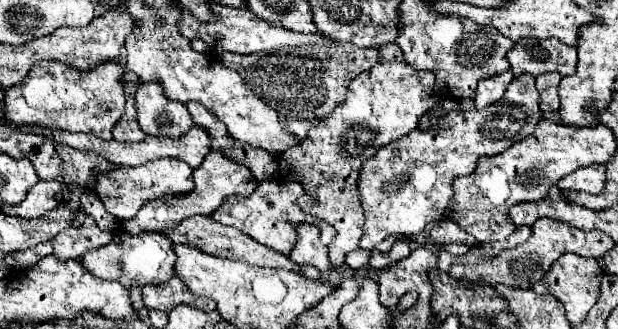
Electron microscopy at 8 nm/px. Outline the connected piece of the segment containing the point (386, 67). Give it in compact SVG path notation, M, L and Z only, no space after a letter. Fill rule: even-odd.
M395 42L379 46L377 52L379 62L351 82L345 102L341 102L323 124L311 128L301 144L279 156L281 170L305 186L305 196L299 198L301 210L329 222L337 230L337 238L329 244L333 266L341 266L345 254L359 248L363 234L365 214L361 210L361 196L357 194L361 164L371 158L379 146L415 130L419 116L439 102L439 90L431 70L413 70Z

